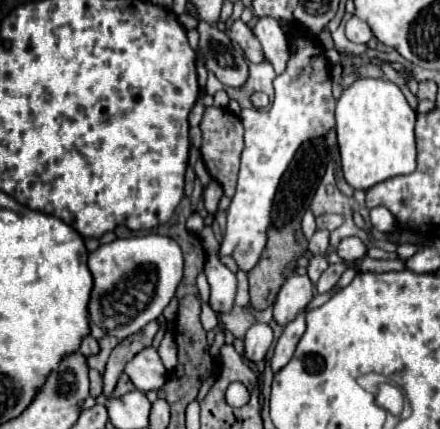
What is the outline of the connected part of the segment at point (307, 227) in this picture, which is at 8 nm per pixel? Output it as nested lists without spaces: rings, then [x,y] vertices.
[[[306,211],[306,213],[304,213],[304,217],[302,217],[302,233],[304,233],[304,237],[308,239],[308,237],[312,237],[312,235],[314,235],[314,231],[316,231],[314,215],[312,215],[312,211]]]

